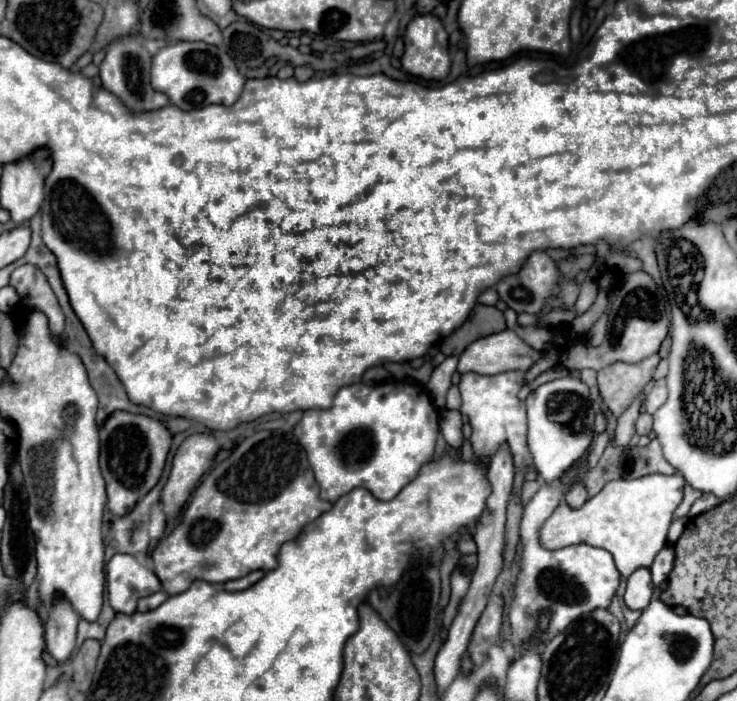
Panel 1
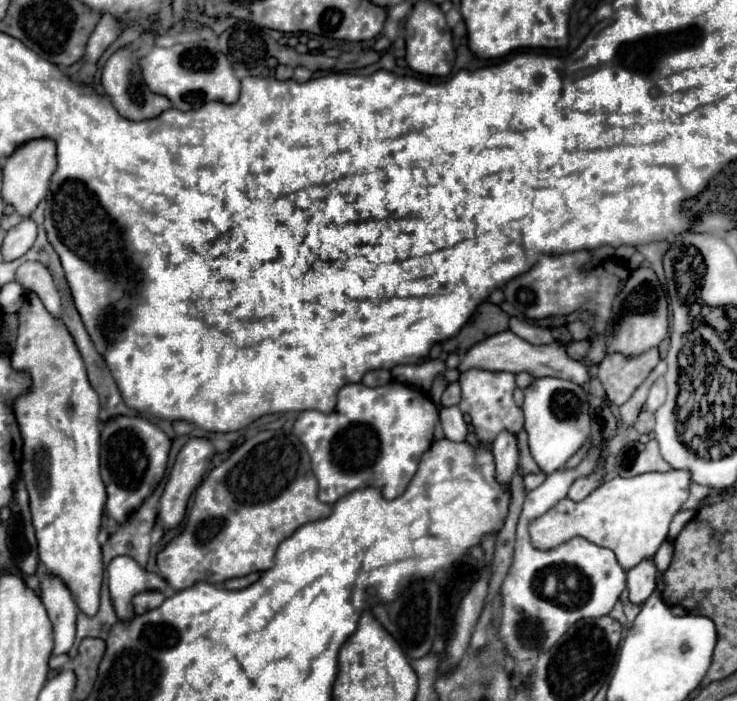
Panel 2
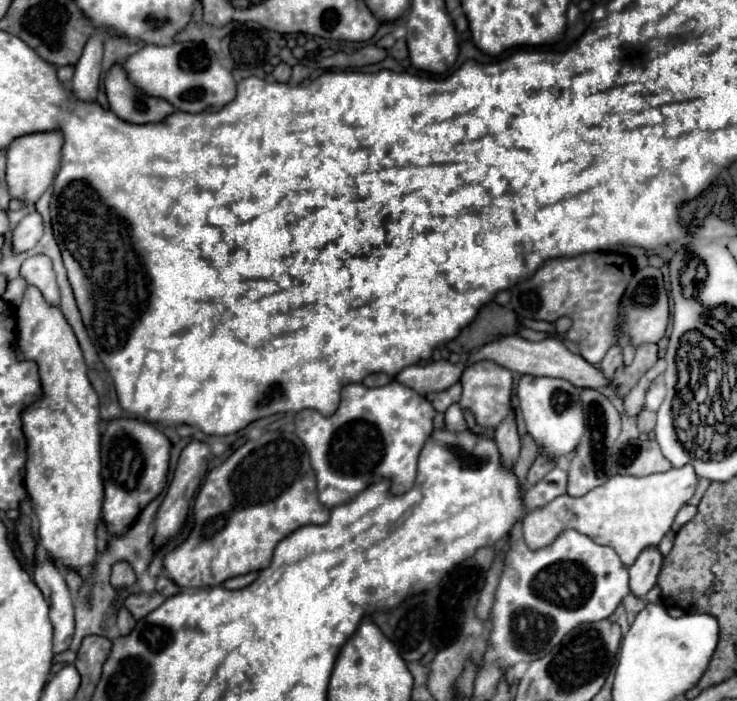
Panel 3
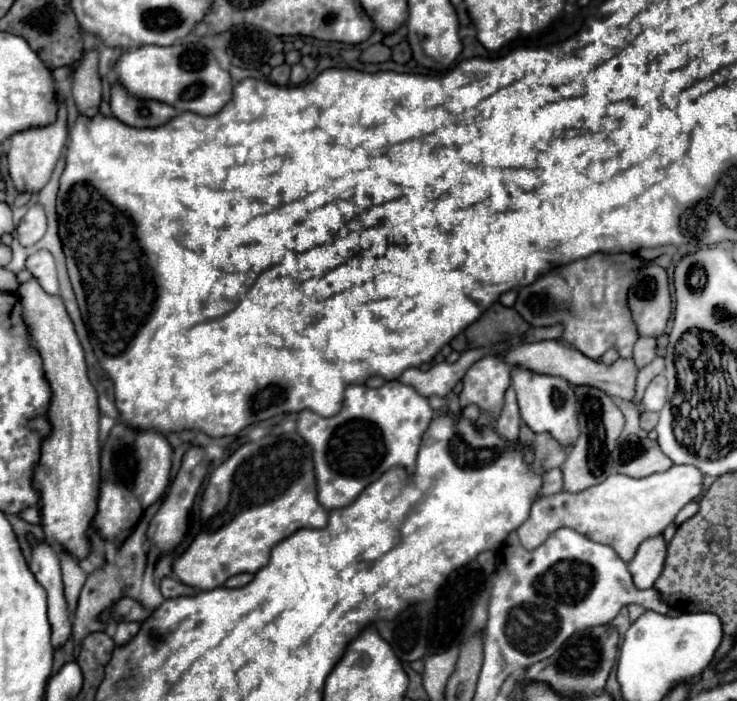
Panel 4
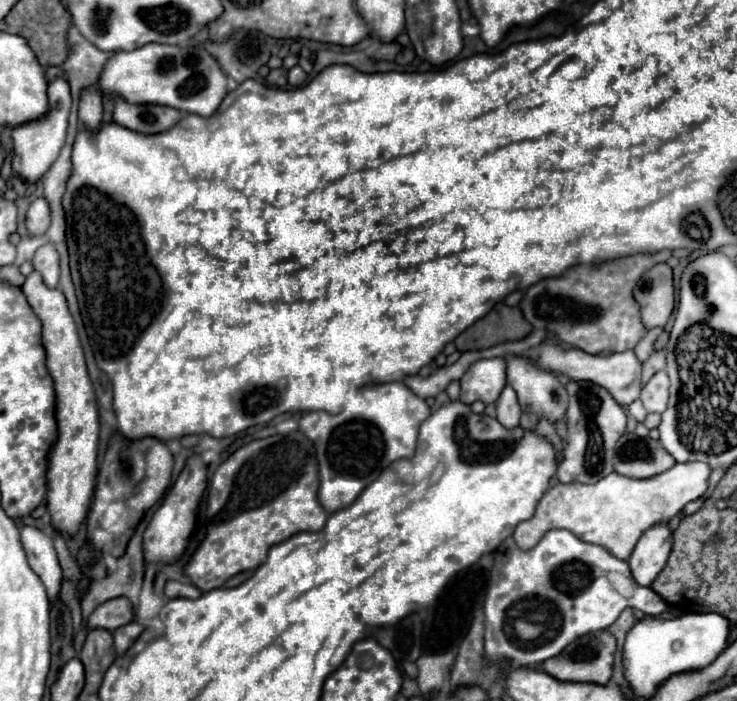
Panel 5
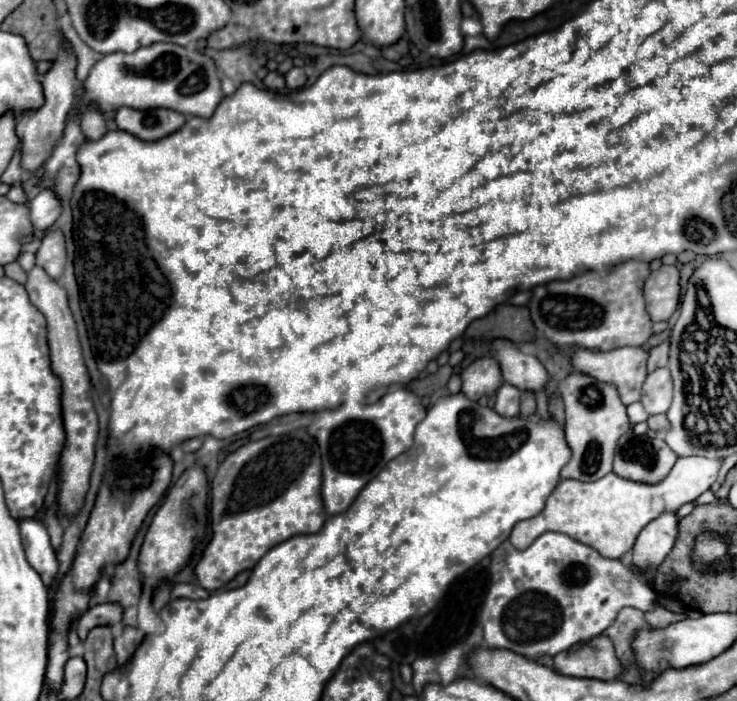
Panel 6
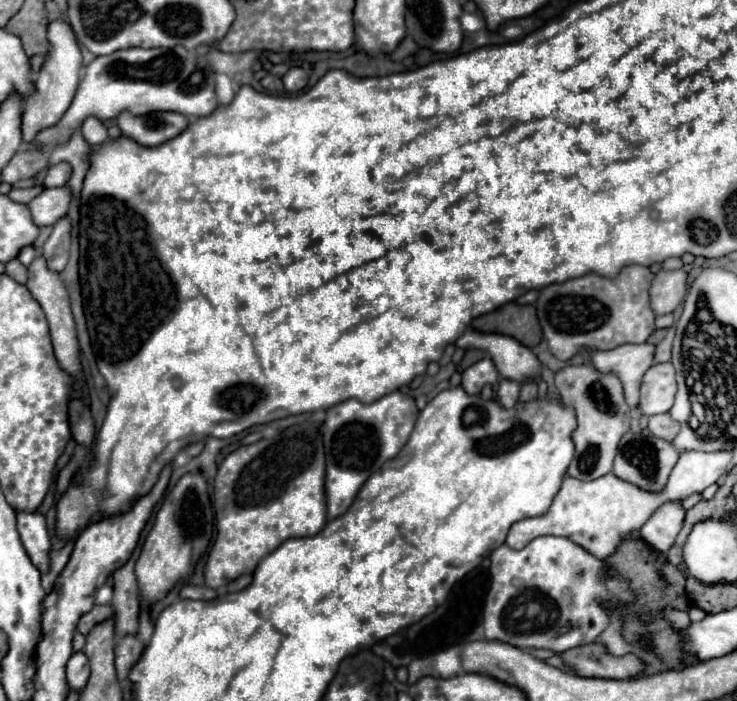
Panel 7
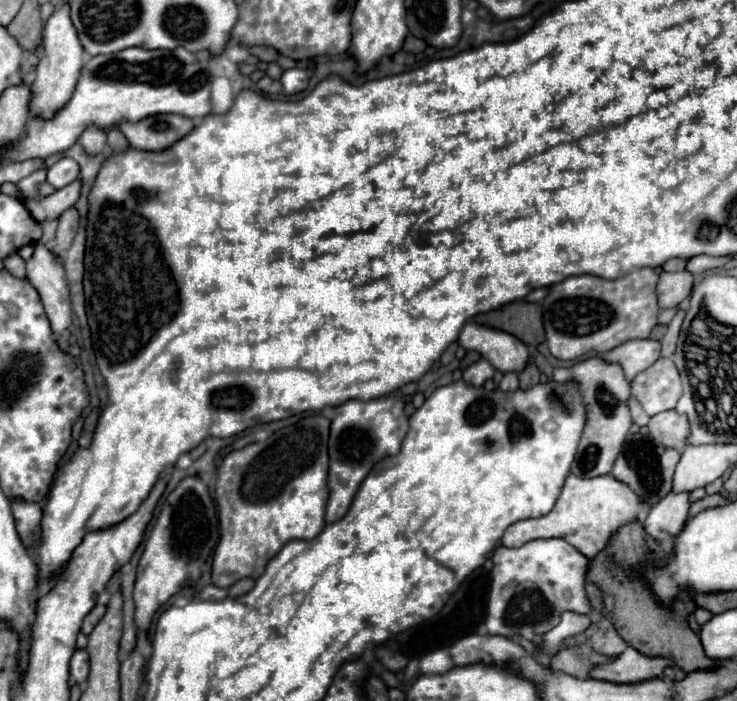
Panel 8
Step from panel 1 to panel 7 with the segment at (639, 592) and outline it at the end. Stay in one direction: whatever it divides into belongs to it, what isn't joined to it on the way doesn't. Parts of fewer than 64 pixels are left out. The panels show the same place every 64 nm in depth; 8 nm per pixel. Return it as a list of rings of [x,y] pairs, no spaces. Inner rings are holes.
[[[674,500],[674,502],[664,502],[648,520],[646,524],[640,528],[640,536],[644,538],[644,542],[648,542],[654,550],[658,552],[666,552],[684,522],[684,508],[682,508],[682,500]]]

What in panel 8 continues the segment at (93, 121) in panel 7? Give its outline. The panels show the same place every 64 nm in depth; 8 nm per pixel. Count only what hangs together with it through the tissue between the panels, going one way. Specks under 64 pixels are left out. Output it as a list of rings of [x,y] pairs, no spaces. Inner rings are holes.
[[[90,126],[90,128],[86,128],[82,132],[78,142],[80,142],[80,146],[84,148],[84,152],[88,156],[96,156],[96,154],[100,154],[106,148],[106,132]]]

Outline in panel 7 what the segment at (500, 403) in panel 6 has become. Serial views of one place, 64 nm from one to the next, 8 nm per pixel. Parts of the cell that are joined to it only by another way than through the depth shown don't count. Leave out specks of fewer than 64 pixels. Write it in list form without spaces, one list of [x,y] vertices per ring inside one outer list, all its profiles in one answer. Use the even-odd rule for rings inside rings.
[[[504,378],[500,384],[498,384],[498,400],[500,404],[504,404],[506,408],[512,408],[512,404],[516,404],[518,400],[518,394],[520,394],[520,384],[516,380],[508,380]]]

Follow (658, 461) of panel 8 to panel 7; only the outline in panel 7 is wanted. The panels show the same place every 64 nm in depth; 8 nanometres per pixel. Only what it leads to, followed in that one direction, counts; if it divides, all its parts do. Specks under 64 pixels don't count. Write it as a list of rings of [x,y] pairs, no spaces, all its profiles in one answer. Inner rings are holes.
[[[628,432],[622,442],[620,442],[620,450],[618,450],[618,456],[614,460],[614,474],[646,492],[660,492],[664,490],[666,482],[668,482],[668,476],[678,460],[680,452],[668,444],[666,440],[660,440],[660,438],[654,438],[654,436],[648,436],[648,434],[634,434],[634,432]]]

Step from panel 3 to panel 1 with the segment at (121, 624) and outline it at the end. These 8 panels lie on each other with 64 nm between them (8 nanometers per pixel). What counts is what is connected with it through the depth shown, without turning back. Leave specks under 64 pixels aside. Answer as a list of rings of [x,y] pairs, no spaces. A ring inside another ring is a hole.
[[[116,554],[116,556],[112,556],[112,560],[106,564],[106,578],[108,578],[110,606],[114,610],[118,610],[120,614],[132,614],[132,612],[136,612],[136,602],[142,596],[150,596],[150,594],[162,590],[162,584],[156,578],[156,574],[152,570],[148,570],[146,566],[142,566],[130,554]]]

